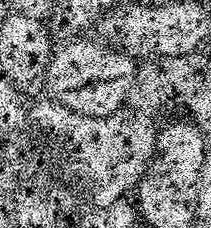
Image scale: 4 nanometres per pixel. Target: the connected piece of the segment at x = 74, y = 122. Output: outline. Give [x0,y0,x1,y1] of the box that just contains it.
[28,96,158,210]

